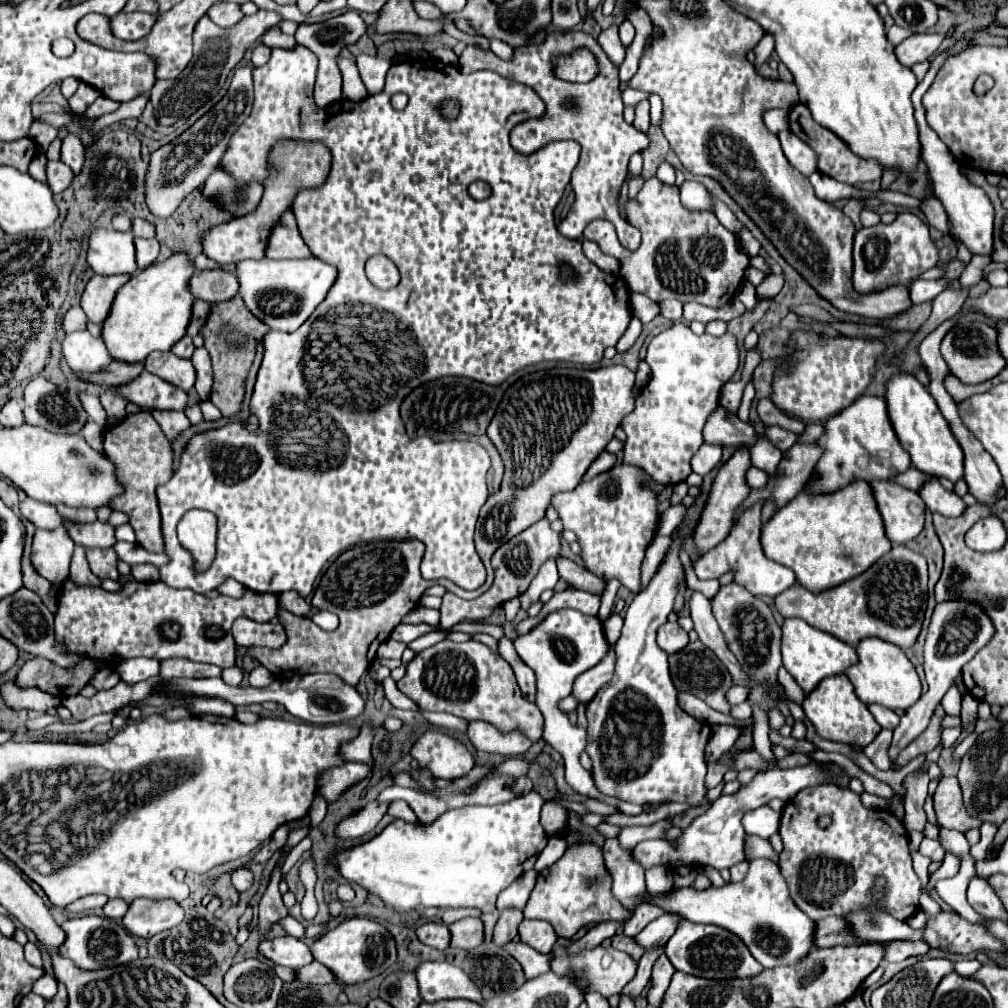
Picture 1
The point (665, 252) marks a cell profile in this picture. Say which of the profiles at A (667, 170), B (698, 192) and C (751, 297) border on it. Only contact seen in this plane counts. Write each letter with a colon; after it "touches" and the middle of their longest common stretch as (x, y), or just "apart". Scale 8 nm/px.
A: touches (664, 182)
B: touches (690, 209)
C: touches (739, 288)

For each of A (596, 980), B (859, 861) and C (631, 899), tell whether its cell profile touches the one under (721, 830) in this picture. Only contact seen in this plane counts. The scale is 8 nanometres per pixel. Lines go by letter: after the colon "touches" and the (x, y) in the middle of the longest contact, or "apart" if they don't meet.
A: apart
B: touches (805, 788)
C: touches (637, 861)

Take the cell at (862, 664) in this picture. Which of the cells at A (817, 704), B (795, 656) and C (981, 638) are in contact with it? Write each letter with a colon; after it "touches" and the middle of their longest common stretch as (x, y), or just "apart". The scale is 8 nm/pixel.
A: touches (854, 690)
B: touches (855, 660)
C: touches (914, 703)

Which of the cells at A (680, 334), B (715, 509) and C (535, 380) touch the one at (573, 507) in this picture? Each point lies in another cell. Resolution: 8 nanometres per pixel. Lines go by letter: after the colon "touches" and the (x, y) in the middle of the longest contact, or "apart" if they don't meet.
A: touches (638, 468)
B: apart
C: touches (565, 491)

